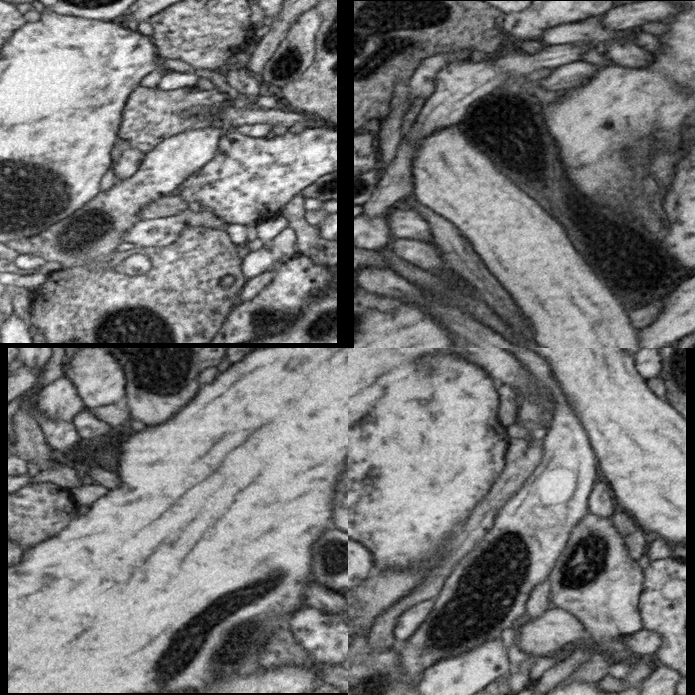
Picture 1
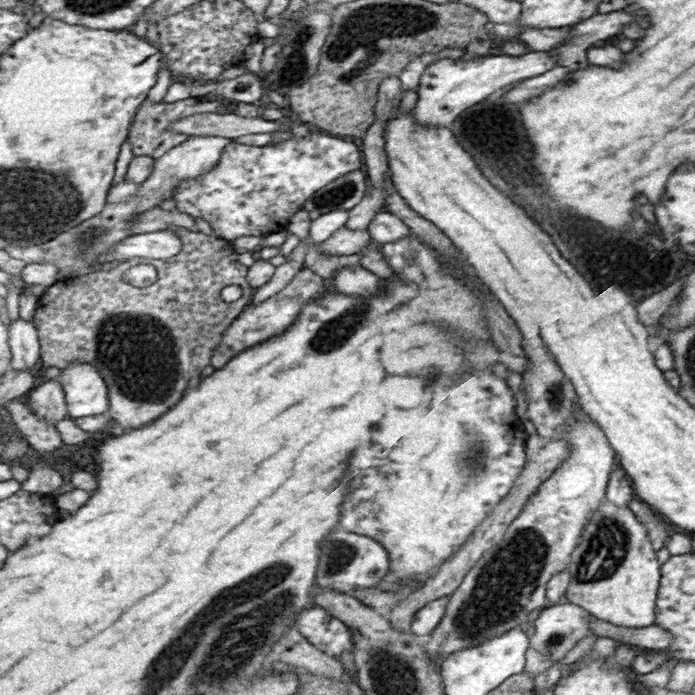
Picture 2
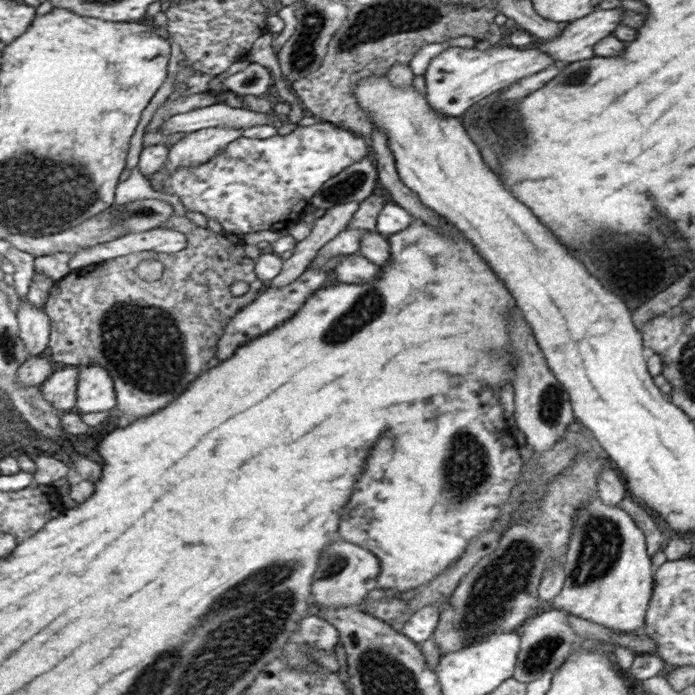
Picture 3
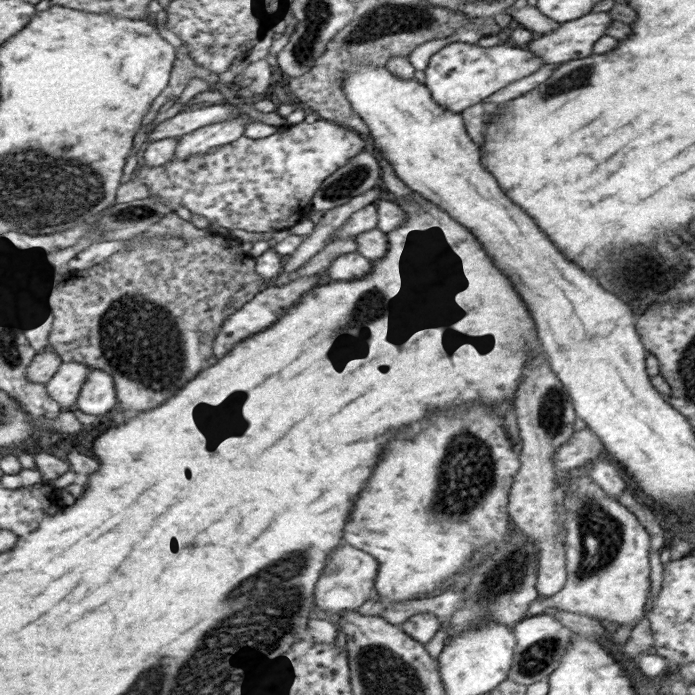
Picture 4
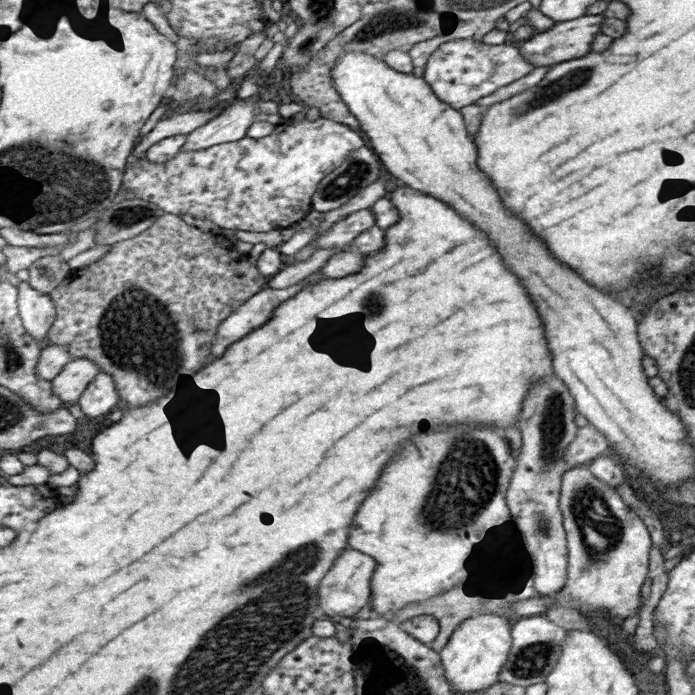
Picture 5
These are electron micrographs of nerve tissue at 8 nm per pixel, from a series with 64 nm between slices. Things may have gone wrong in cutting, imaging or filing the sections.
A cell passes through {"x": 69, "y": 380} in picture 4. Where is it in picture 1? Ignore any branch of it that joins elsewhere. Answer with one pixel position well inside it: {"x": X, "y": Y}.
{"x": 61, "y": 401}

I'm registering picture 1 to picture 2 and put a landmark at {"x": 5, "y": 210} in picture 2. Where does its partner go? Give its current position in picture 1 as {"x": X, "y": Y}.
{"x": 1, "y": 199}

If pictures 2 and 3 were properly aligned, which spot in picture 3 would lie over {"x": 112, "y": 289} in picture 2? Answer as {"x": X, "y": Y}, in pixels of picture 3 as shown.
{"x": 119, "y": 283}

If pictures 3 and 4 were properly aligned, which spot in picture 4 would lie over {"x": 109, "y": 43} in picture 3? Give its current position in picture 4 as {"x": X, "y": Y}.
{"x": 109, "y": 43}

